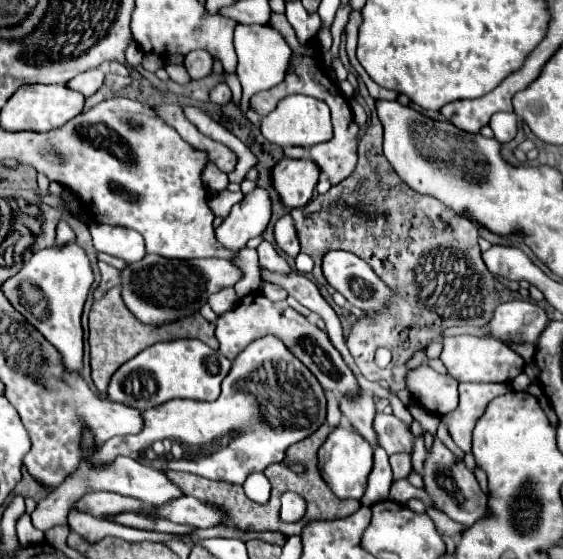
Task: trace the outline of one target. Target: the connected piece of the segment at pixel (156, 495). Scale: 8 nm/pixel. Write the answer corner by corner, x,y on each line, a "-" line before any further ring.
83,429
81,433
81,445
83,445
83,457
81,457
81,463
79,467
75,469
75,473
71,477
67,477
67,481
63,481
47,499
43,499
37,509
31,513
31,519
33,519
33,525
39,529
39,531
47,531
49,527
53,525
65,525
67,523
67,511
71,509
71,505
83,497
85,493
89,491
107,491
107,489
125,489
125,491
113,491
113,493
121,493
121,495
127,495
127,497
135,497
135,499
141,499
143,503
147,505
163,505
175,497
181,497
183,493
157,469
151,469
151,467
145,467
145,465
139,465
135,459
131,457
117,457
115,461
103,465
103,463
93,463
93,455
97,453
97,445
91,437
91,431
89,429

